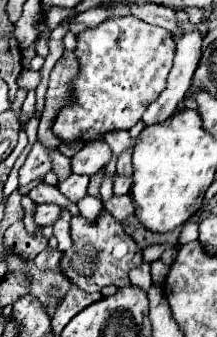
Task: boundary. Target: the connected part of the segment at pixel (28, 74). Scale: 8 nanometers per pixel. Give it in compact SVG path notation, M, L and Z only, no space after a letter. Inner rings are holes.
M24 70L24 72L20 74L20 78L18 78L18 88L34 90L34 88L38 86L38 82L40 82L38 72L34 72L34 70Z

